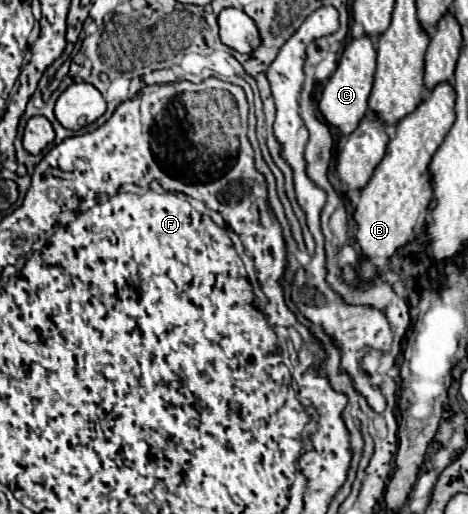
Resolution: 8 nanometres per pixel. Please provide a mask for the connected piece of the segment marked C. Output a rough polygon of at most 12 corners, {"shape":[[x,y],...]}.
{"shape":[[369,36],[347,44],[319,112],[339,136],[367,114],[375,74]]}

